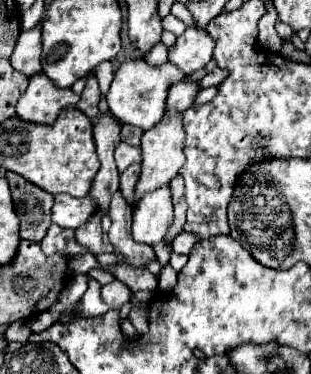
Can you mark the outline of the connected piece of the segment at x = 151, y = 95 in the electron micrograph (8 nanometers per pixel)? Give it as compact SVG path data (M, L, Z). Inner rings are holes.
M143 59L127 61L115 73L111 89L107 93L107 105L121 123L129 123L129 125L135 125L135 127L141 127L143 131L147 131L165 115L169 87L173 83L181 81L183 77L185 77L185 73L169 61L163 65L157 65L157 67L145 63Z

